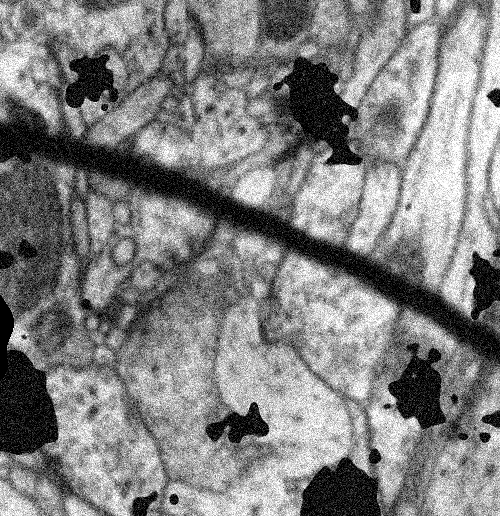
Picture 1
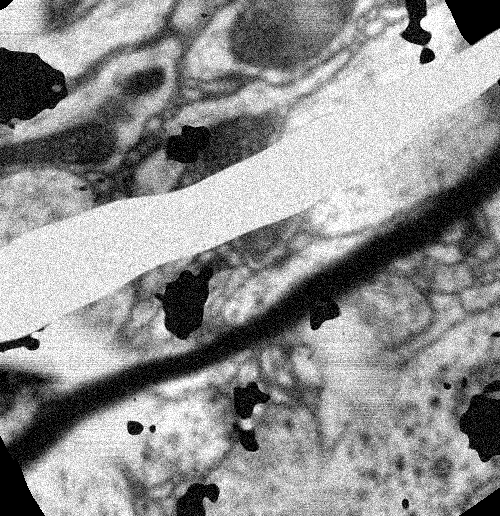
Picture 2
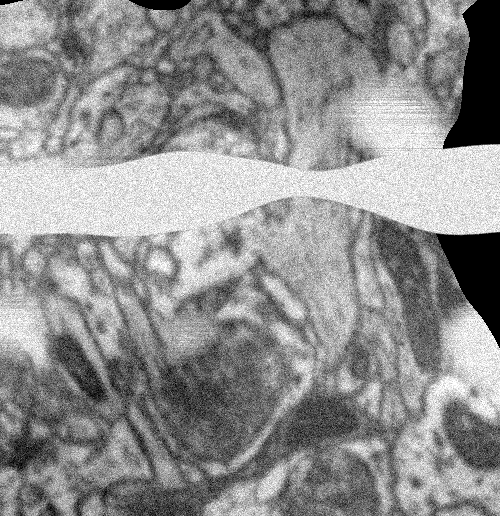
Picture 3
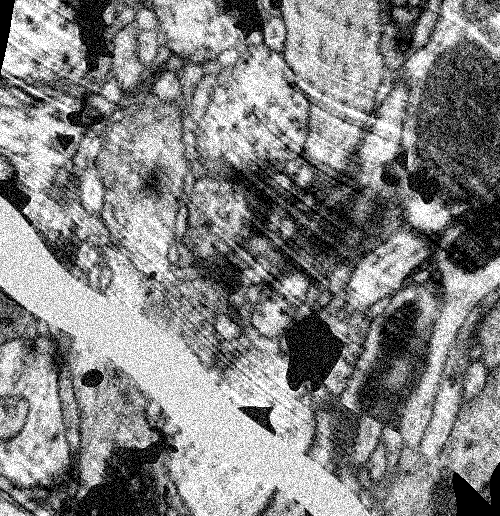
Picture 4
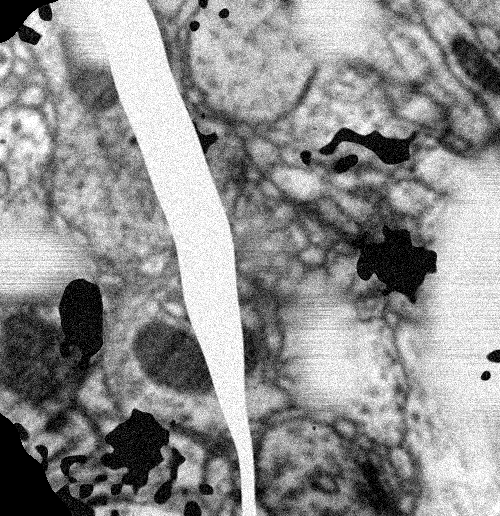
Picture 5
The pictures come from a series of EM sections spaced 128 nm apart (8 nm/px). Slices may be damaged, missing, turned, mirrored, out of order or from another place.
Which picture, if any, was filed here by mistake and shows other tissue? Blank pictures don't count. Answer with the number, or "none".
3

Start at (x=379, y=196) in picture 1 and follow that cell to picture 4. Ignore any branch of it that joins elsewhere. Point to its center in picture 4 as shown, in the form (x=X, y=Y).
(x=384, y=272)

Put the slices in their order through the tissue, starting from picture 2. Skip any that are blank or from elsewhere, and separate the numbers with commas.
2, 4, 5, 1

